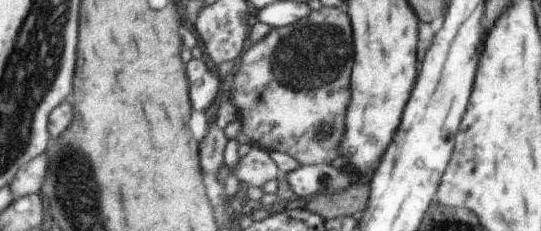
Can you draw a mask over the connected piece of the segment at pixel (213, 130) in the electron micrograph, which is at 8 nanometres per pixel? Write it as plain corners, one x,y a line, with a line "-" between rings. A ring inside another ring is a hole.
209,123
207,133
203,137
201,145
201,169
213,177
217,177
221,165
223,165
223,149
229,139
225,139
223,129
217,127
217,123

